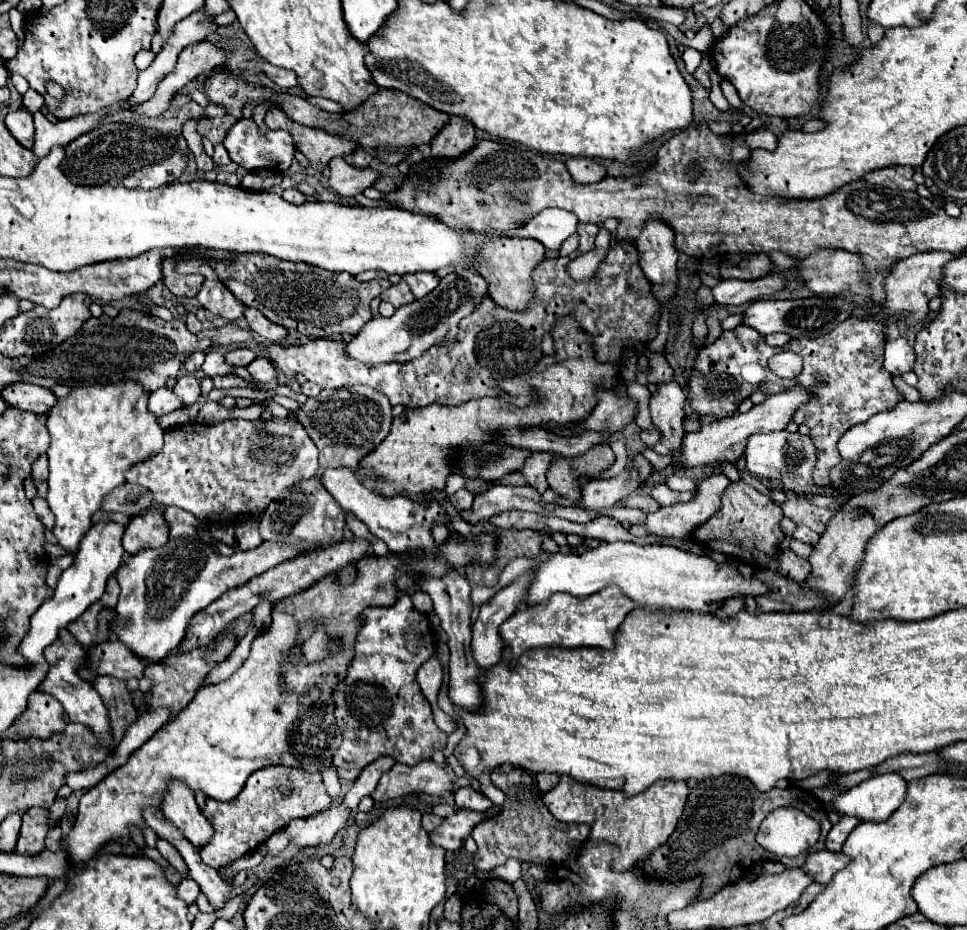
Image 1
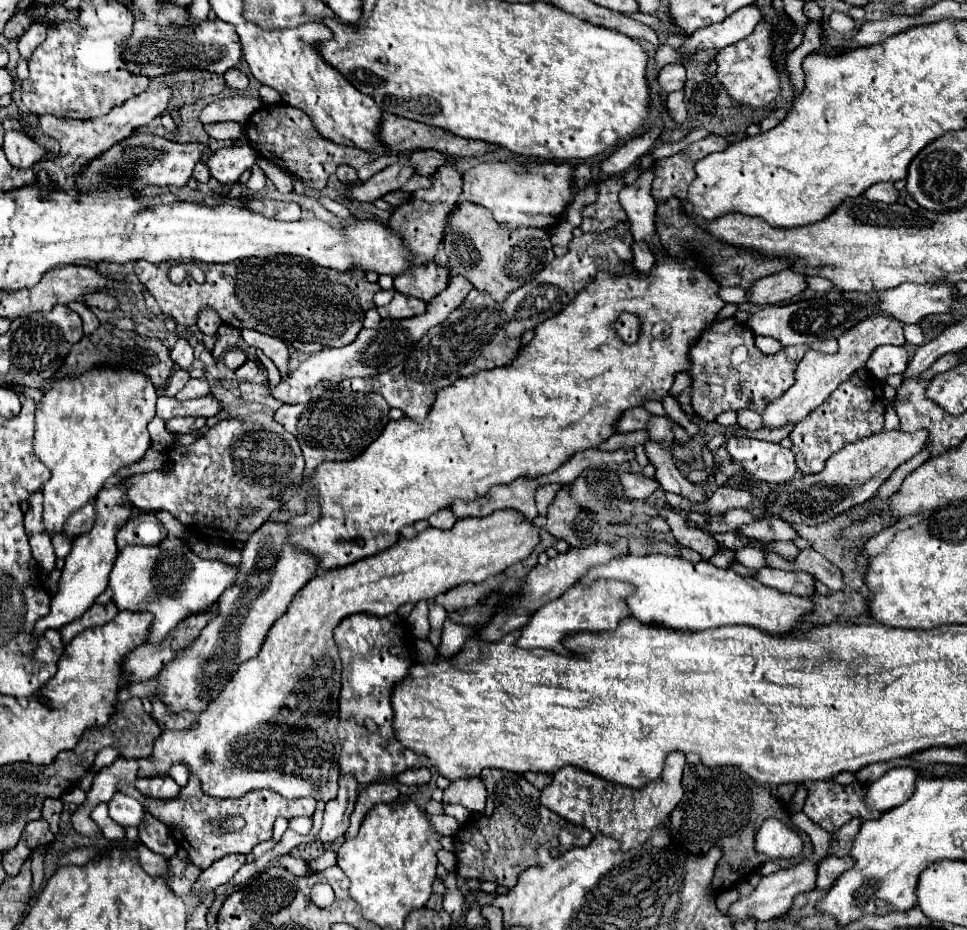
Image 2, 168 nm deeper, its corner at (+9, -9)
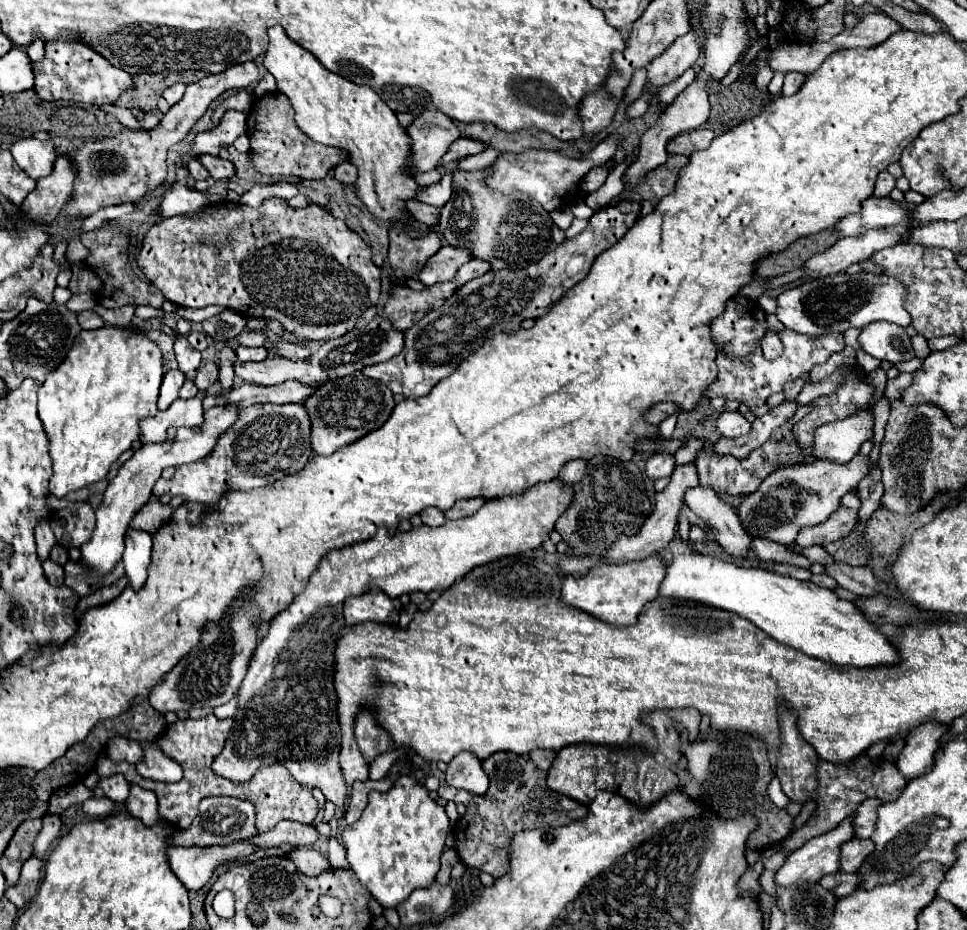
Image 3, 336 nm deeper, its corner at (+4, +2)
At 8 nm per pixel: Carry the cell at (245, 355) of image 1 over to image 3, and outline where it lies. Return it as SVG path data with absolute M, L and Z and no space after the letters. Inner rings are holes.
M244 331L240 337L236 337L236 341L244 347L262 347L266 343L266 335L260 331Z

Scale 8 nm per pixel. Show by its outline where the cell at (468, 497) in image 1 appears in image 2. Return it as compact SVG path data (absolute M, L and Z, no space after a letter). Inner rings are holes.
M443 510L443 512L435 512L427 518L429 526L433 528L441 528L441 530L449 530L457 520L455 520L455 514L451 510Z

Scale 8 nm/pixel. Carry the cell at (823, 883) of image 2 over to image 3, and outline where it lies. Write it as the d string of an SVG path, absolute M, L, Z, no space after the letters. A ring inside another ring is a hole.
M854 837L848 843L844 843L840 847L840 871L854 873L862 865L864 857L868 857L872 853L872 849L874 849L874 843L870 839L860 841Z

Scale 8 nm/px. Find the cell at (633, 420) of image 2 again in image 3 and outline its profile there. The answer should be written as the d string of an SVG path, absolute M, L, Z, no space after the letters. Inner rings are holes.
M656 403L654 407L650 407L646 413L644 413L644 421L652 423L652 425L660 425L668 415L672 415L676 409L674 409L674 403Z

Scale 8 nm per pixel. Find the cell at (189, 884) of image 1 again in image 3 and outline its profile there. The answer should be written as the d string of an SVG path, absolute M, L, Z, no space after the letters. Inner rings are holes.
M280 821L274 829L270 829L268 833L244 839L250 841L252 845L260 847L260 849L272 849L272 847L280 847L280 845L294 845L294 847L312 847L318 839L318 831L312 825L302 825L296 821Z

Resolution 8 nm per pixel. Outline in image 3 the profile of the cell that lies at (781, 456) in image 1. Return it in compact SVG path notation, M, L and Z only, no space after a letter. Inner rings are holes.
M734 411L734 413L720 413L720 417L718 417L718 429L728 439L744 437L750 431L750 427L752 425L738 411Z

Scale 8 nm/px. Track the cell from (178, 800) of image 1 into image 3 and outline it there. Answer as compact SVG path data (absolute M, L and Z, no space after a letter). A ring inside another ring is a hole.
M144 745L144 761L136 765L138 773L152 781L180 781L182 769L176 761L166 757L156 745Z

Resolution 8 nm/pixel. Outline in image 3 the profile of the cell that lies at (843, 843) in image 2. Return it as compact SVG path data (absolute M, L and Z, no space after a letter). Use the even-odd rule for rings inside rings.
M868 799L860 803L860 809L856 809L854 819L852 819L852 827L854 827L854 837L858 839L868 839L874 831L874 823L876 823L876 809L878 809L880 801L878 799Z

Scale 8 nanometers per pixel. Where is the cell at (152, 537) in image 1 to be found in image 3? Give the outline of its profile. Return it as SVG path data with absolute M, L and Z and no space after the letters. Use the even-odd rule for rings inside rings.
M152 499L148 501L130 521L132 529L142 529L148 533L156 533L162 525L166 525L172 517L172 507L170 505L162 505L160 501Z

